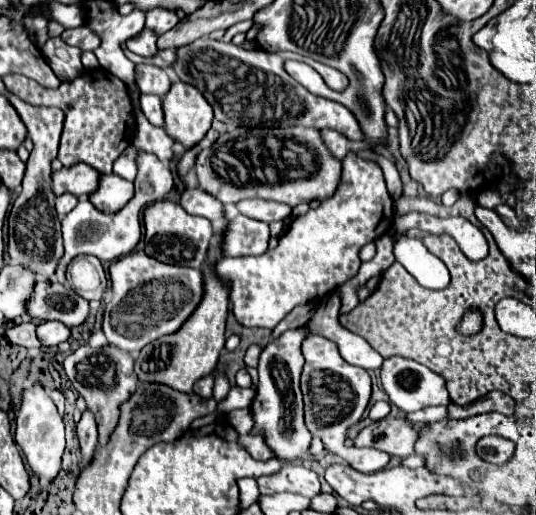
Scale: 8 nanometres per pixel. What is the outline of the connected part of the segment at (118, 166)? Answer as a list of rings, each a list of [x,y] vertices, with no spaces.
[[[129,145],[125,149],[125,153],[113,163],[113,171],[117,175],[123,175],[125,179],[133,181],[135,179],[135,173],[137,173],[137,167],[135,167],[135,155],[137,155],[137,149],[133,145]]]

